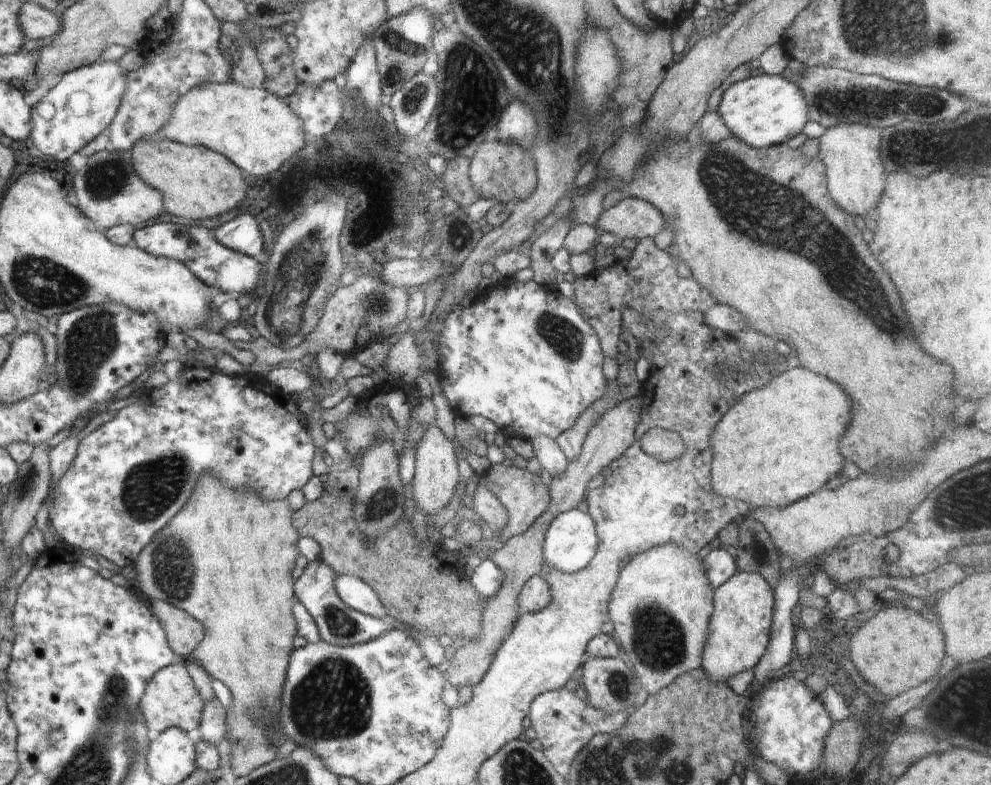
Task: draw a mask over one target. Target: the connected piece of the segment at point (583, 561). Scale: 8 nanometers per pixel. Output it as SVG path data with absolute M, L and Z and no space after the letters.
M583 506L559 514L551 520L543 542L543 562L546 567L568 574L582 570L596 554L598 536L592 516Z

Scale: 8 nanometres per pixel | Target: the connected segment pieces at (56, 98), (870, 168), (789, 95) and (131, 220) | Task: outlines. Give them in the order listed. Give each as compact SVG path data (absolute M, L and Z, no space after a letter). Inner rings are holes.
M119 59L102 60L64 74L60 82L34 106L30 138L42 154L55 160L68 160L74 152L84 148L104 128L113 124L121 108L128 76L128 72L118 62Z
M838 124L834 128L827 128L826 132L819 138L819 157L826 166L826 178L830 196L850 214L866 214L874 208L874 202L878 202L878 194L882 194L884 186L884 170L878 160L880 156L881 129L862 124Z
M758 74L742 81L732 82L725 89L718 106L718 114L731 134L754 148L786 143L803 132L808 122L808 104L802 90L786 80L785 75Z
M107 149L89 156L86 168L74 175L72 193L78 198L78 208L86 218L94 222L99 231L105 232L114 225L142 226L146 220L164 211L162 194L148 186L134 170L131 150Z

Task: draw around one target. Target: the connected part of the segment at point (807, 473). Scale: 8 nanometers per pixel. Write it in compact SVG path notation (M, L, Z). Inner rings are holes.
M802 367L778 372L766 386L739 395L736 404L716 424L710 440L710 486L714 494L748 502L754 508L782 508L818 492L828 480L842 475L844 458L838 452L838 440L848 426L848 410L848 398L838 384Z

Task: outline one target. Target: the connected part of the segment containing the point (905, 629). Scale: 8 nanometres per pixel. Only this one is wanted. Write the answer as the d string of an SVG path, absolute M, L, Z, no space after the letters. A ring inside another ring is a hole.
M883 607L850 637L850 658L862 678L884 694L898 694L932 678L944 660L944 638L932 624L914 609Z

